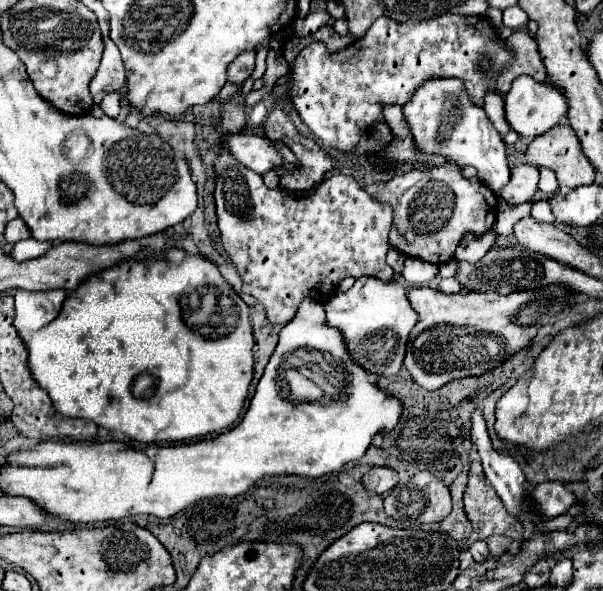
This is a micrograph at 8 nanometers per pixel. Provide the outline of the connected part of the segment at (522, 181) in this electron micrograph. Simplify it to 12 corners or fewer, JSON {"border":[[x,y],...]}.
{"border":[[536,166],[512,168],[500,196],[508,204],[532,204],[540,172]]}

